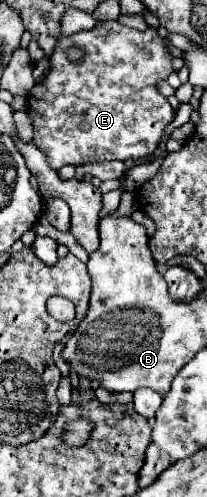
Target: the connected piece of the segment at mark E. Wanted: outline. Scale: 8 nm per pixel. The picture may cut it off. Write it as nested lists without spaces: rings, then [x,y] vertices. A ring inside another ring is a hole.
[[[118,20],[98,22],[88,32],[78,32],[74,36],[60,36],[50,56],[52,70],[42,84],[36,84],[28,96],[28,114],[34,124],[34,142],[46,152],[48,162],[54,170],[66,164],[94,164],[108,160],[126,158],[146,158],[154,154],[164,128],[174,120],[172,106],[166,96],[160,94],[158,82],[168,80],[176,70],[172,68],[172,54],[166,48],[166,40],[156,28],[146,28],[144,32],[132,30]],[[68,50],[82,50],[82,58],[70,60]]]

